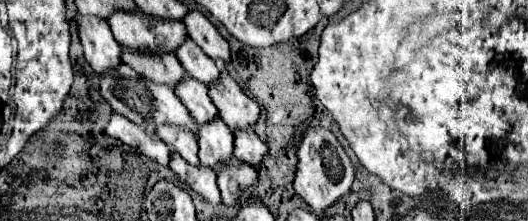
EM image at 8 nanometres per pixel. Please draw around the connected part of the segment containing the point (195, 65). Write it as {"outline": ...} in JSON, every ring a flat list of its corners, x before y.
{"outline":[[186,39,180,49,176,49,176,57,182,63,184,69,188,69,188,75,210,85,220,77,220,69,216,67,214,59,210,59,192,39]]}

